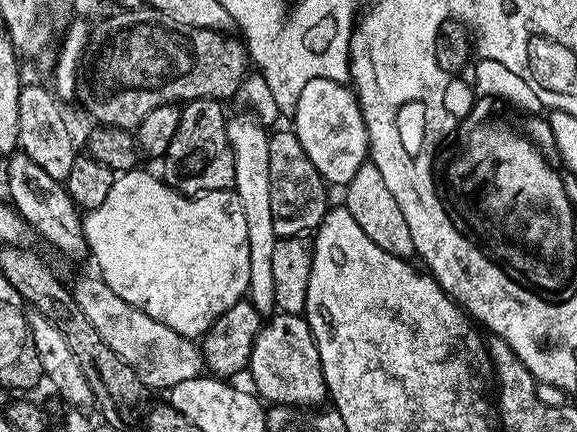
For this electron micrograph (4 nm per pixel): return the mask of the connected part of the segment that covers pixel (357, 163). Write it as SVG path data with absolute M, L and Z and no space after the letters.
M314 78L302 86L294 113L294 131L302 150L314 162L318 174L329 185L346 186L369 159L368 131L356 93L347 83L330 78Z

